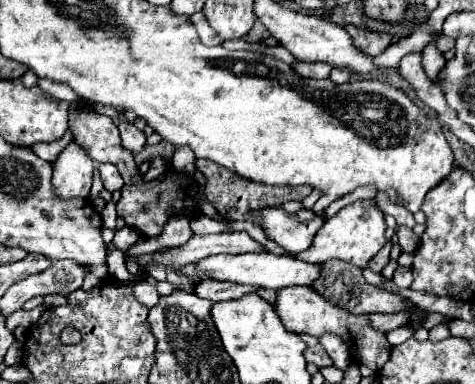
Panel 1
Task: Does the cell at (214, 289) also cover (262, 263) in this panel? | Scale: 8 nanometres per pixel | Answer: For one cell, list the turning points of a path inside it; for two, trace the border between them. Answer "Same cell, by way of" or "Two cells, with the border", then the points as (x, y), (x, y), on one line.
Two cells, with the border (203, 278), (206, 277), (221, 281), (233, 282), (236, 284), (250, 285), (259, 288)

